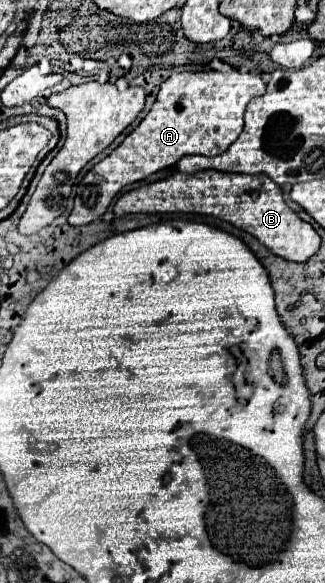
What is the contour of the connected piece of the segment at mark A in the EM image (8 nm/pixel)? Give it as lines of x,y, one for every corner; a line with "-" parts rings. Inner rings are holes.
231,69
229,73
185,71
169,75
169,79
161,83
159,95
147,117
77,185
69,223
87,225
99,219
125,185
167,169
185,155
221,155
227,151
243,131
243,113
247,103
263,93
265,83
259,73
241,73

